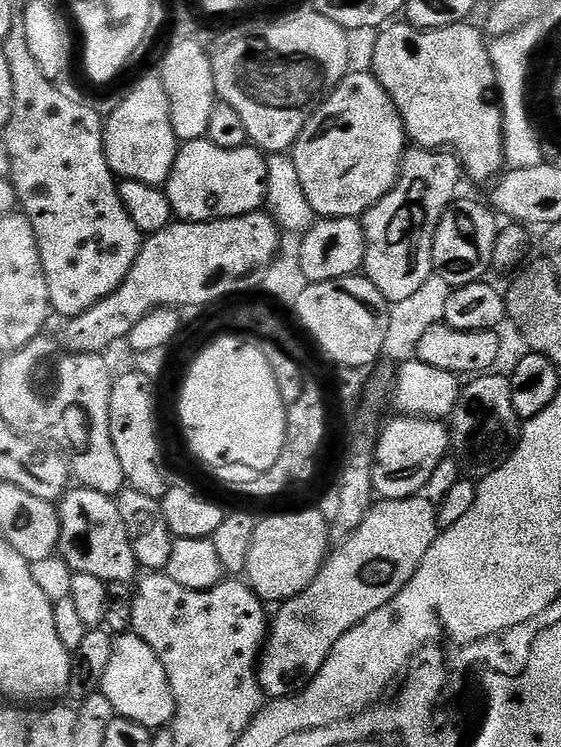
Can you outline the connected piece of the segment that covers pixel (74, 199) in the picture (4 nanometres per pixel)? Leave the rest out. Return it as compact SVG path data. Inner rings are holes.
M18 10L14 14L14 19L16 20L16 32L10 30L8 37L2 41L2 46L6 50L6 62L10 62L10 78L14 78L14 110L10 114L10 122L2 130L2 138L6 142L6 150L10 154L10 183L19 207L24 215L30 218L30 222L34 226L34 234L38 238L38 254L42 258L42 270L46 274L46 282L50 286L50 302L53 313L57 317L60 315L64 316L63 318L71 318L90 310L92 306L102 302L102 298L114 294L114 290L118 290L118 286L122 286L122 282L130 274L130 268L134 266L140 253L142 233L138 230L138 226L134 226L134 218L130 218L130 214L120 197L118 178L112 173L111 166L106 162L102 116L99 116L86 101L79 100L74 93L59 88L61 85L57 81L43 76L34 55L30 54L29 40L26 39L25 13Z

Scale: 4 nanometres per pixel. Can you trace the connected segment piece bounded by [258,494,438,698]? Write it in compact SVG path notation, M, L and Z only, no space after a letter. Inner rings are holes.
M422 494L402 498L401 500L381 499L373 503L370 514L354 530L354 534L345 544L339 545L325 560L320 573L306 586L302 594L284 601L275 609L270 620L268 638L258 657L260 685L268 698L287 698L297 692L305 691L315 676L319 676L324 668L326 658L338 647L342 634L346 634L358 622L370 618L374 610L386 606L414 578L422 558L426 558L426 550L435 542L438 535L438 508L431 504Z

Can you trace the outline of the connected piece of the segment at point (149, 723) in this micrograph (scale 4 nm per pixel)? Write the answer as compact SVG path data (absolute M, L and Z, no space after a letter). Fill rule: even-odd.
M134 634L116 636L112 641L110 666L106 666L106 674L98 685L99 691L110 698L110 706L114 706L117 716L130 718L130 722L142 722L142 726L159 730L171 725L172 715L176 712L174 694L170 690L170 682L166 678L166 670L158 658L158 654L142 638Z

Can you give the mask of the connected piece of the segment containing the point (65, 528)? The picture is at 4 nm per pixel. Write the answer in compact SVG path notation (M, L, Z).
M83 486L69 487L64 497L58 501L60 509L60 547L59 555L73 572L94 574L94 578L102 578L109 585L131 585L138 576L138 565L134 558L134 546L130 546L130 534L126 534L126 522L122 522L122 514L118 511L116 500L106 494L98 494L98 490L90 490Z

